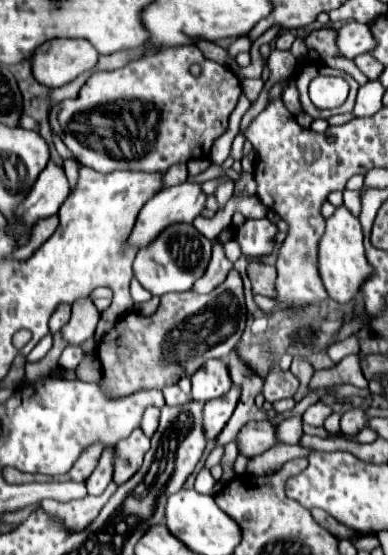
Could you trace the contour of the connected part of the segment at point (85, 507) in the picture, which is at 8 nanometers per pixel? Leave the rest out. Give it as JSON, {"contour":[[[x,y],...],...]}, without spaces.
{"contour":[[[111,482],[101,496],[85,496],[83,500],[71,500],[71,502],[43,500],[41,506],[51,514],[61,516],[67,528],[79,530],[79,528],[85,528],[99,514],[99,510],[103,508],[103,504],[107,504],[107,500],[113,496],[115,490],[117,490],[117,484]]]}

